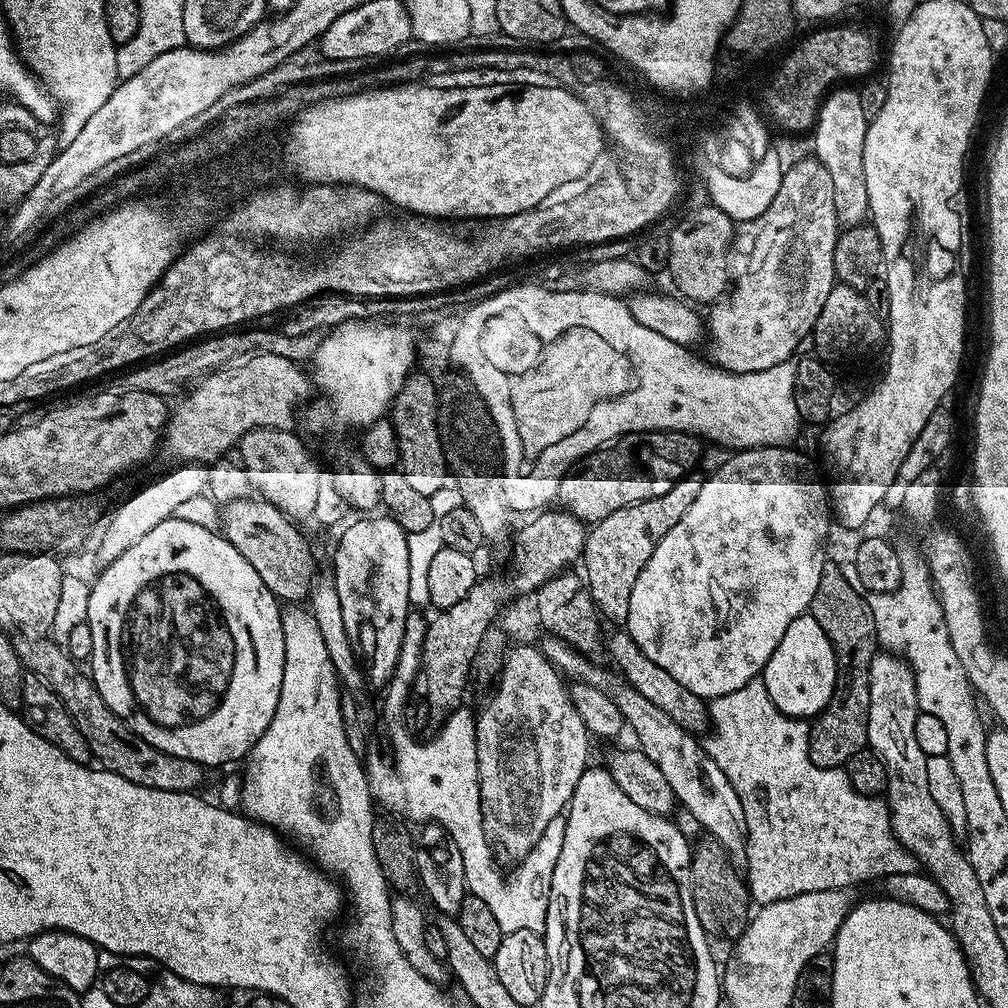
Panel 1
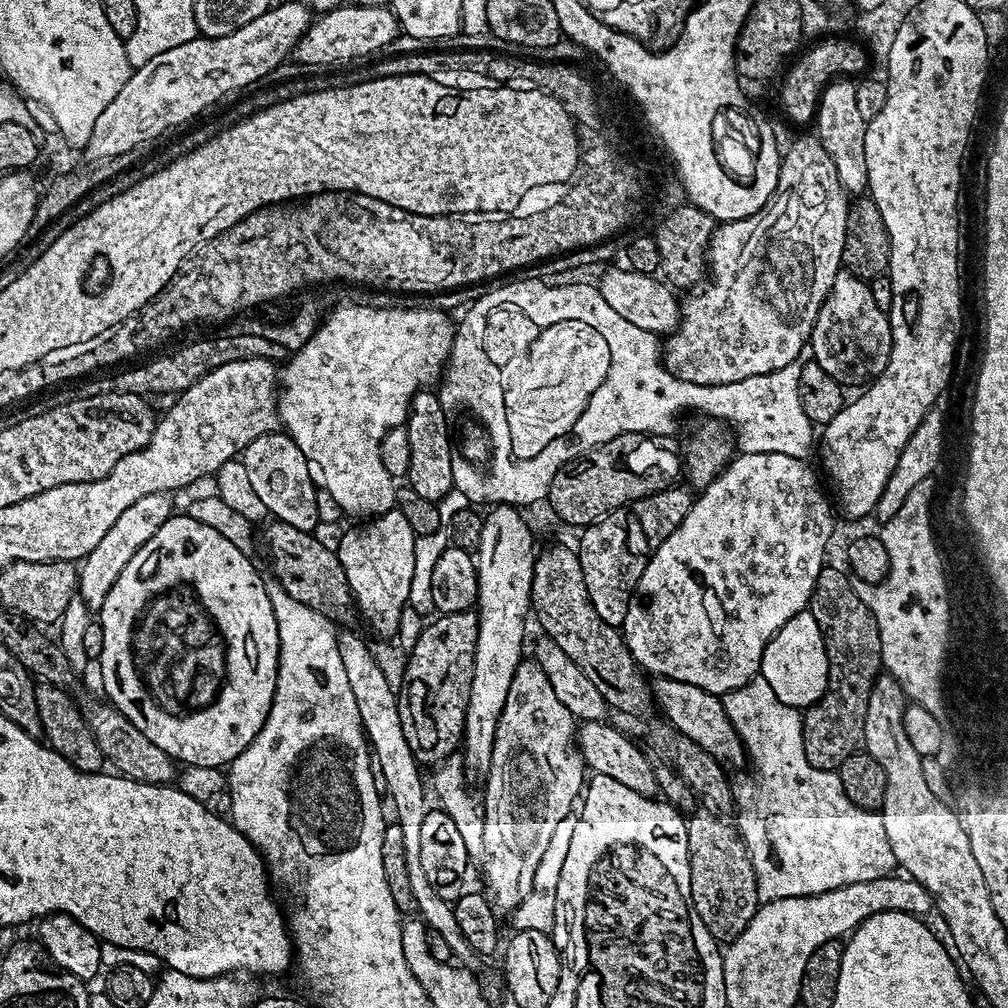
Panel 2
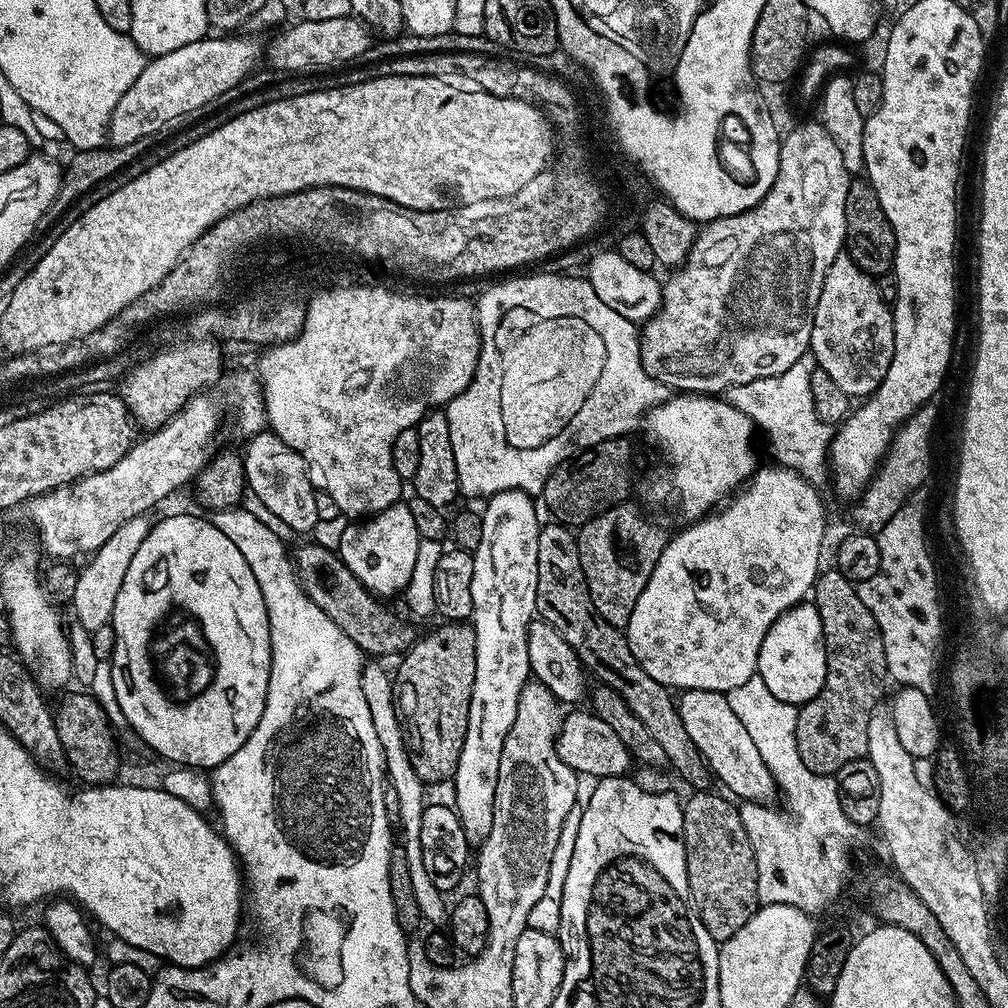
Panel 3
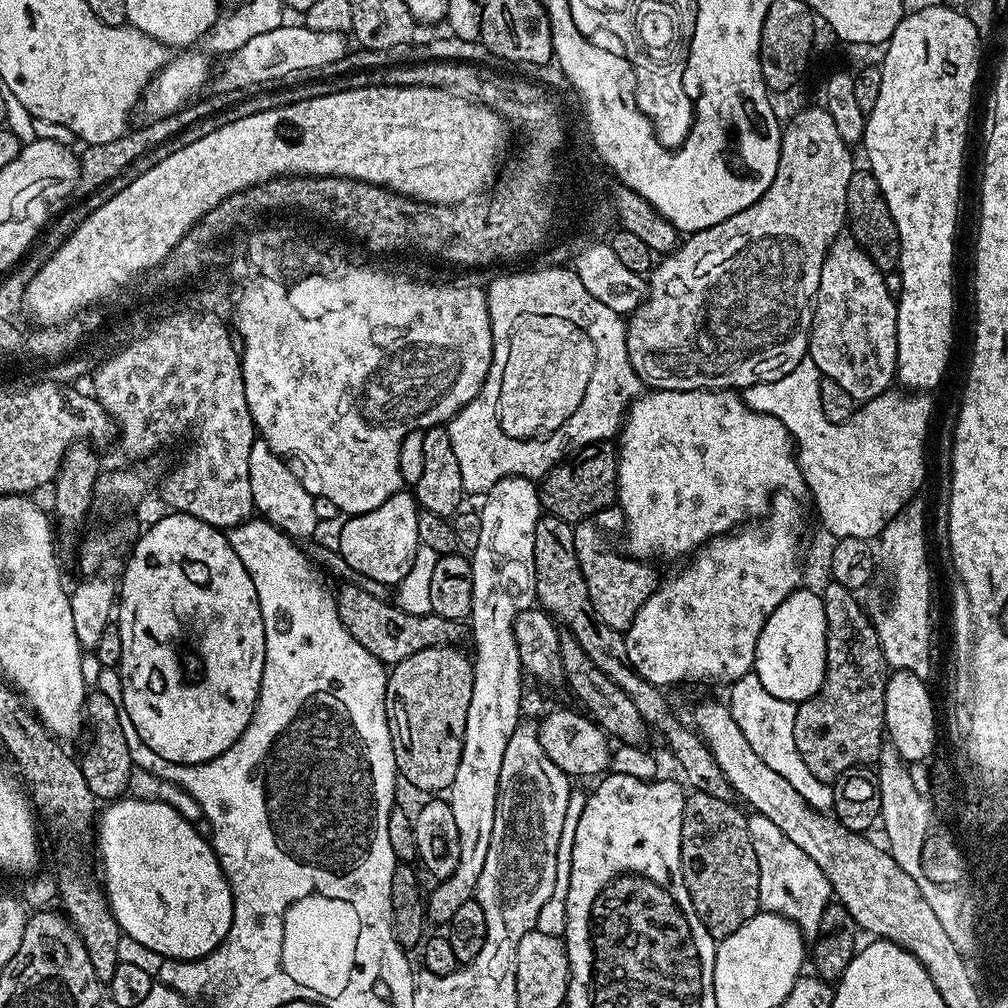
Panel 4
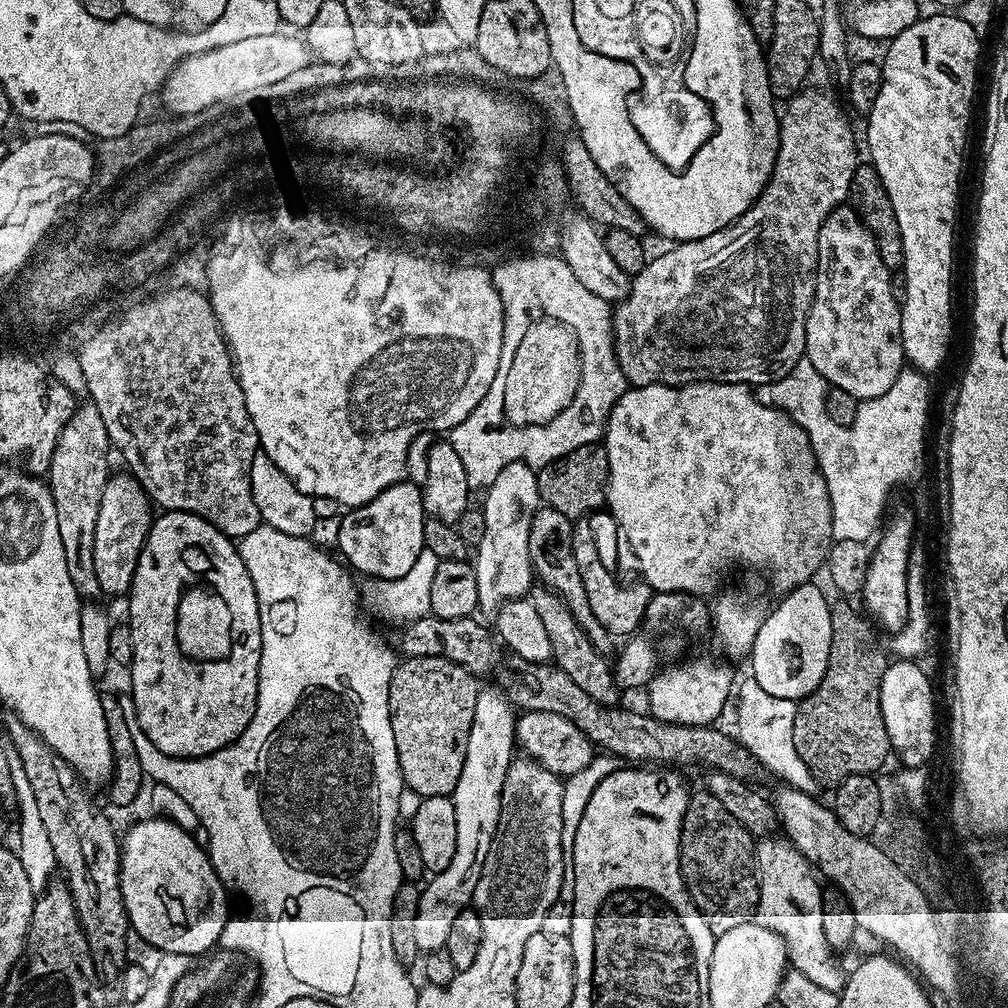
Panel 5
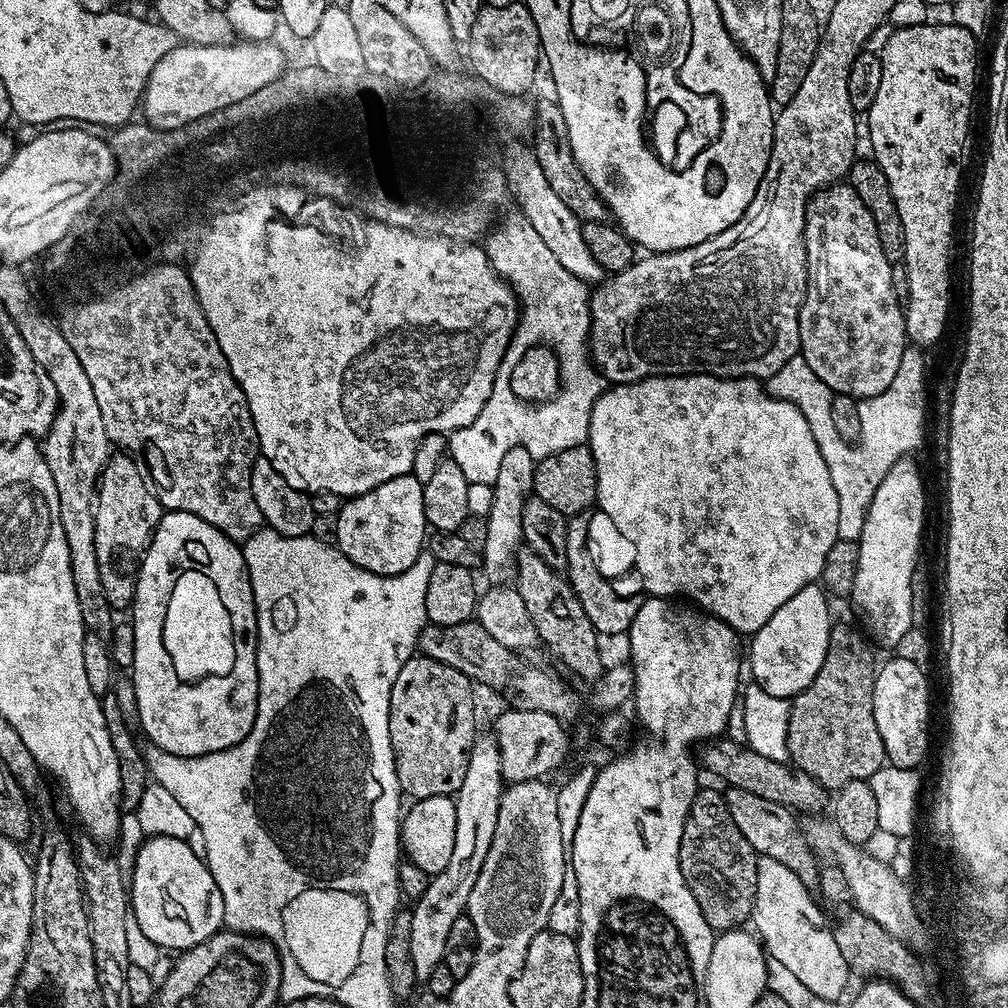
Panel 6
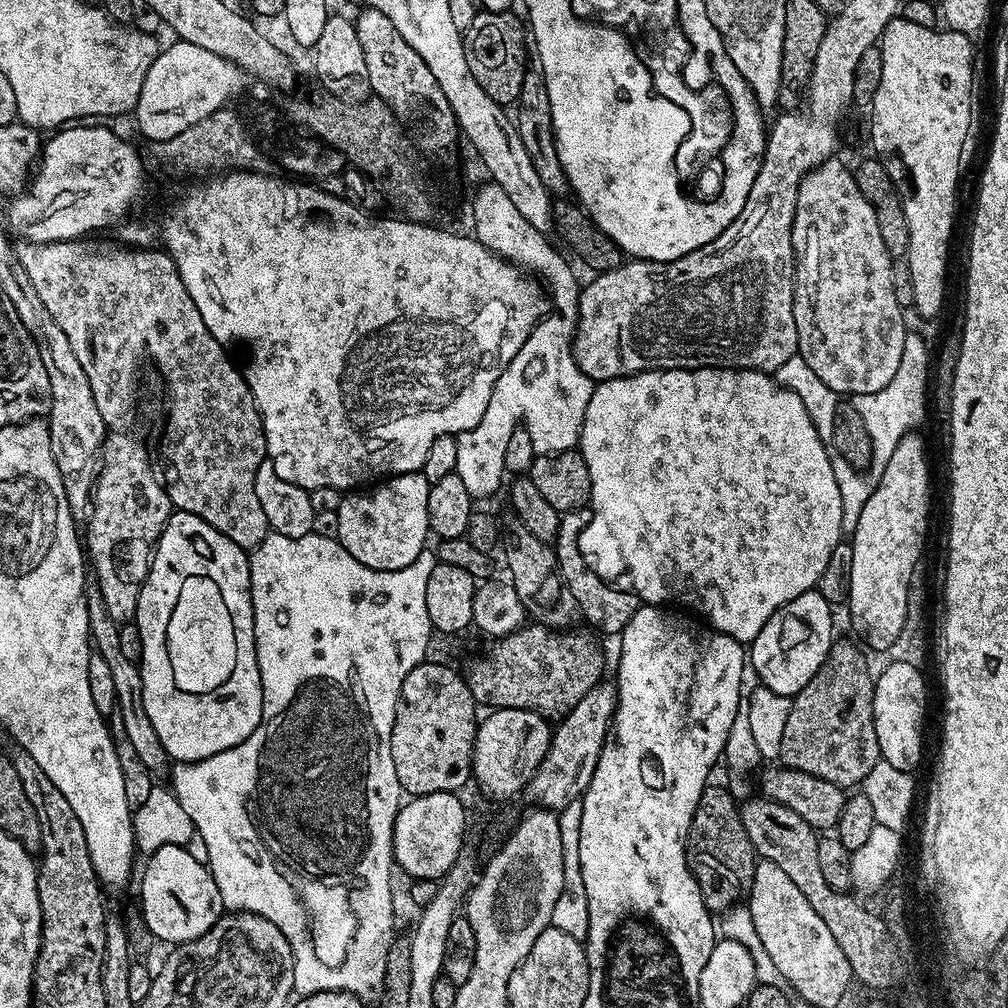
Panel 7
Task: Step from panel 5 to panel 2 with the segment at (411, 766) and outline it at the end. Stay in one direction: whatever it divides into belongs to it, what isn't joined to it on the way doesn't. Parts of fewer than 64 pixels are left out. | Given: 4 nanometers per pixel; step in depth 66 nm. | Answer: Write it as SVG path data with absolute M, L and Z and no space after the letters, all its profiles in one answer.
M472 610L446 612L435 618L437 620L433 624L425 623L417 644L410 651L407 657L408 665L404 668L404 685L399 685L398 688L402 730L406 734L406 742L410 742L410 750L414 754L416 763L421 766L427 766L427 764L439 766L461 747L464 739L466 710L470 702L470 686L474 682L474 658L480 629L479 615Z

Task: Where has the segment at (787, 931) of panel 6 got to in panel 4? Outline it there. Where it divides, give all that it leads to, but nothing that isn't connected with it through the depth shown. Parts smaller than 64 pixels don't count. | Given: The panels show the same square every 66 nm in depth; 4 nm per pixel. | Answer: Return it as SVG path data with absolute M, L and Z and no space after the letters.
M752 814L747 819L750 839L758 858L761 909L786 917L799 926L805 937L815 937L824 908L834 896L826 874L822 874L822 870L818 870L818 862L814 862L810 854L798 850L798 846L794 846L794 842L790 842L790 838L770 822L770 818Z

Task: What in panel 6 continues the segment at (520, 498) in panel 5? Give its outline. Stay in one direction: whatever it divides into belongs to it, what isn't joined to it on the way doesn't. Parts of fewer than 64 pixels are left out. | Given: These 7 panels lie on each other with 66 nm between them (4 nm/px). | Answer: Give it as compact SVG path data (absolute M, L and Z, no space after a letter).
M511 448L506 450L502 458L502 466L498 470L498 478L491 485L492 505L486 511L486 546L482 553L483 571L493 576L493 581L508 582L516 574L516 556L522 547L524 527L522 526L522 510L529 496L533 495L532 483L536 461L525 448Z

